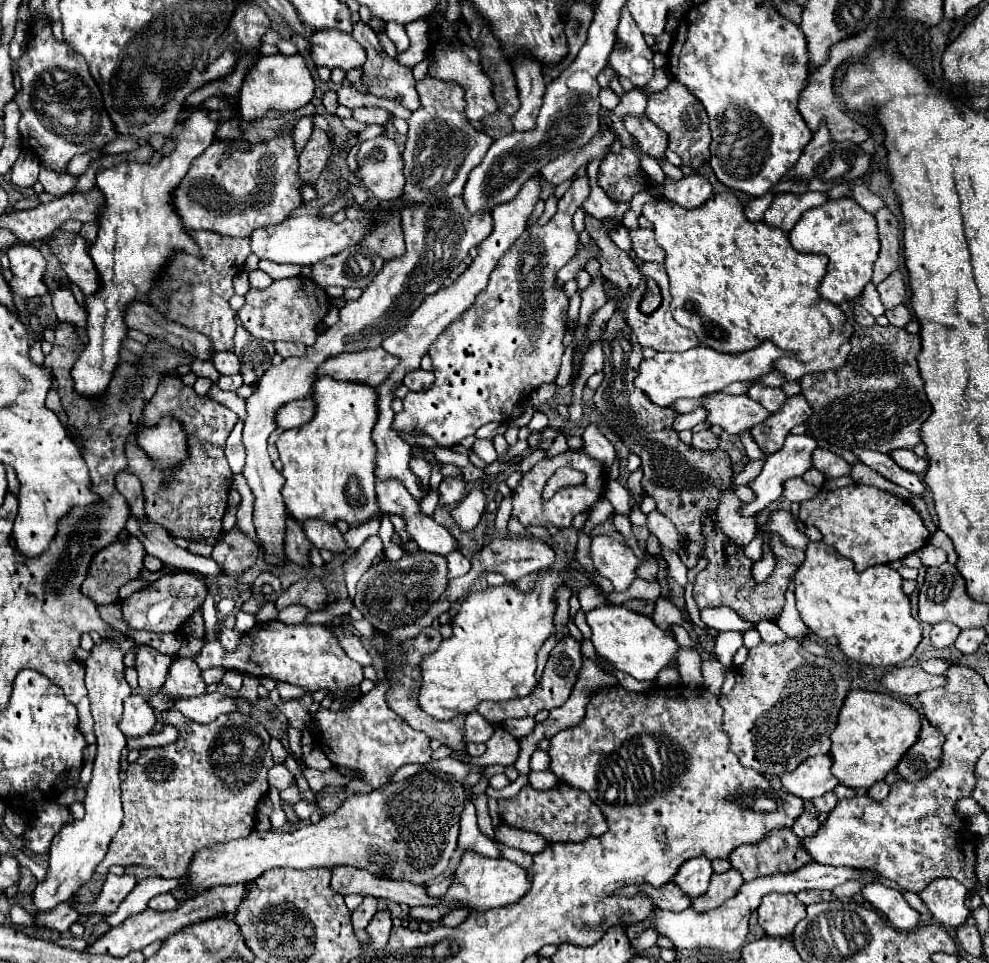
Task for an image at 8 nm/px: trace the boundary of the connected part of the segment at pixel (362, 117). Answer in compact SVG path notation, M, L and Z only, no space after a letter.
M356 108L354 110L354 120L364 122L364 124L388 124L390 112L382 108Z

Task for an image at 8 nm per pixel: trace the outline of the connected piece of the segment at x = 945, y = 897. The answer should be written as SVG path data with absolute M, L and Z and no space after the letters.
M938 878L928 884L924 892L920 892L920 898L932 912L932 916L944 924L958 928L966 922L970 910L966 908L964 900L968 896L968 890L964 884L956 882L954 878Z

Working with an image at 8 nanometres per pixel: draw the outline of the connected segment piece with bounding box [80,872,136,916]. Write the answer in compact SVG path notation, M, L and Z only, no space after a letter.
M106 874L106 884L98 896L98 900L94 904L80 904L80 914L90 914L90 912L98 912L98 914L114 914L118 910L118 906L122 904L122 900L134 890L136 886L136 878L130 874Z

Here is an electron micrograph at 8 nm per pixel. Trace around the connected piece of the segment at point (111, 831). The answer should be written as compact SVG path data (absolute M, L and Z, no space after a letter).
M106 632L102 636L100 644L94 644L90 650L86 664L86 688L92 702L92 716L94 716L94 732L98 738L98 756L94 760L92 780L86 784L86 796L84 796L84 808L86 814L82 820L72 822L70 826L64 826L50 844L50 870L44 882L36 884L34 888L34 904L38 910L52 910L60 902L66 902L72 898L72 894L86 884L94 868L100 864L100 860L106 856L106 850L118 832L118 826L122 824L122 802L120 802L120 752L126 746L126 736L118 728L118 720L122 716L122 702L126 696L130 696L130 686L124 676L124 654L120 650L120 644L116 642L120 634Z

